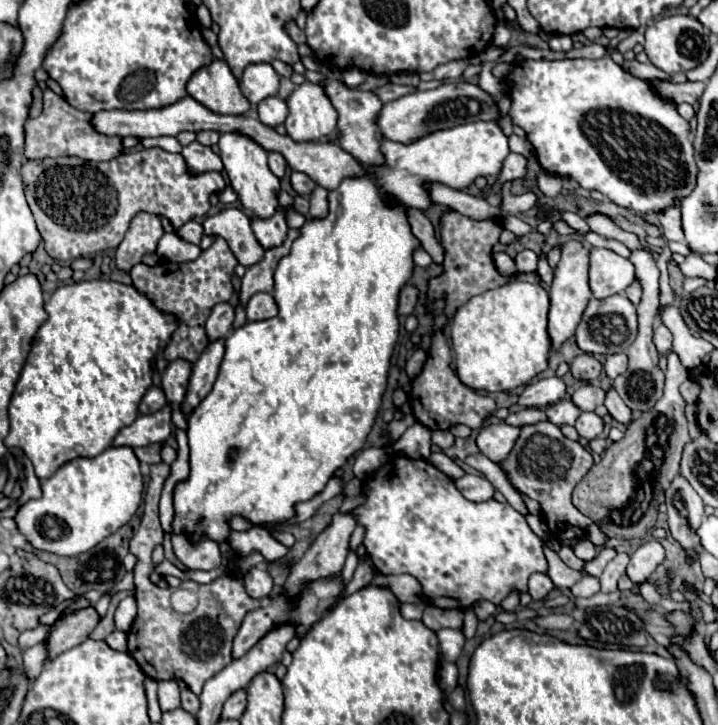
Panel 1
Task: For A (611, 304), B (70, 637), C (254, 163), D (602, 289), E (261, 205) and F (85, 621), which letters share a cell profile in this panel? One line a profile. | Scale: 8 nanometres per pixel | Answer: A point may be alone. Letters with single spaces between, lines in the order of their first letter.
A
B F
C E
D

